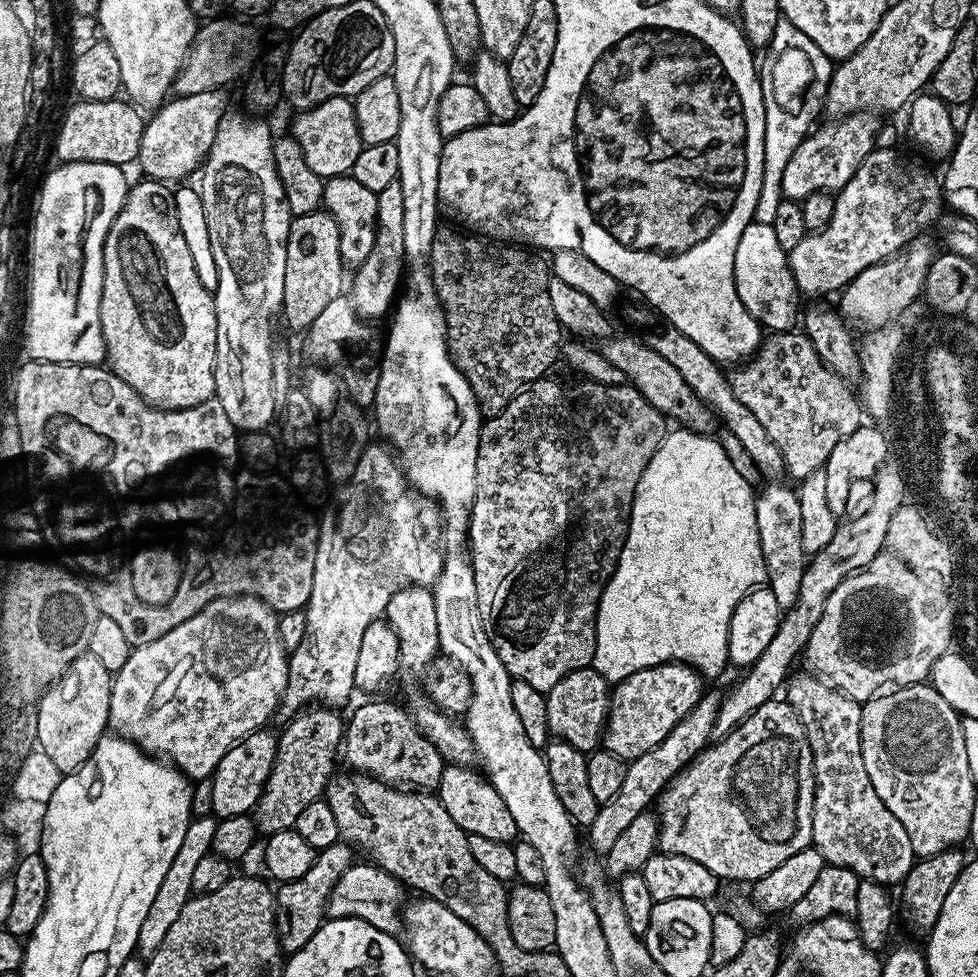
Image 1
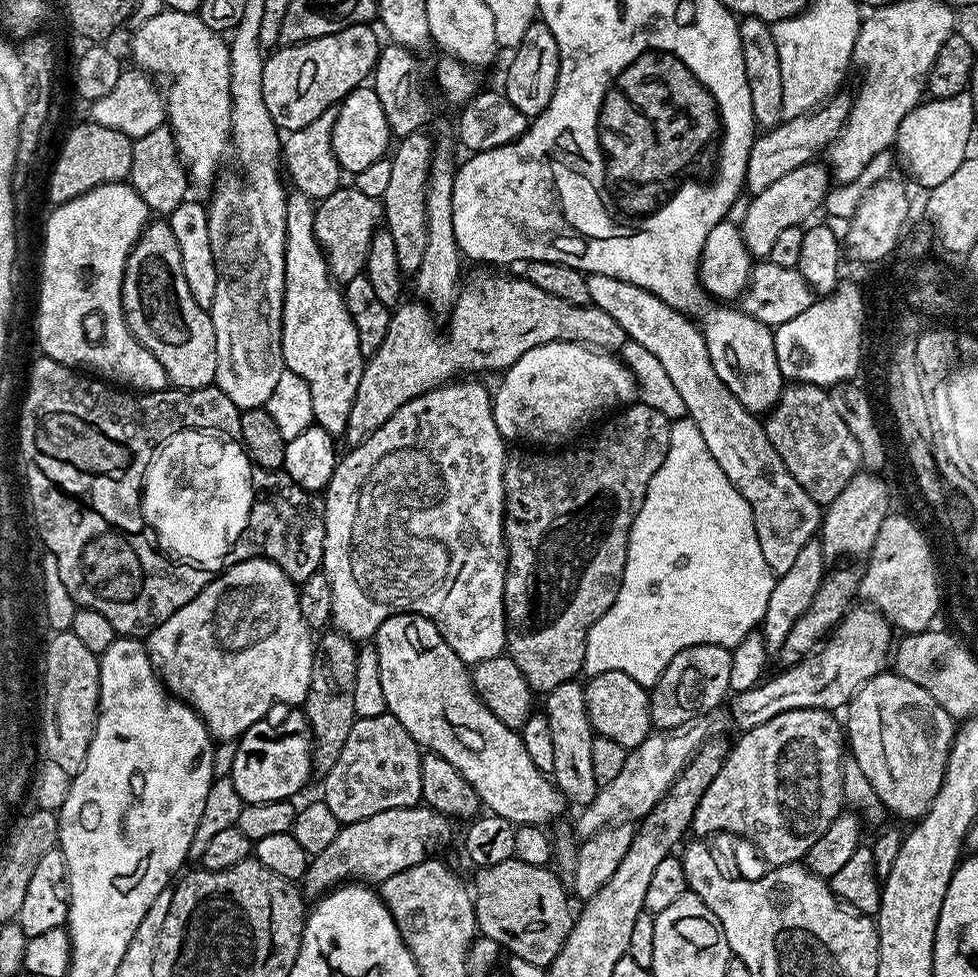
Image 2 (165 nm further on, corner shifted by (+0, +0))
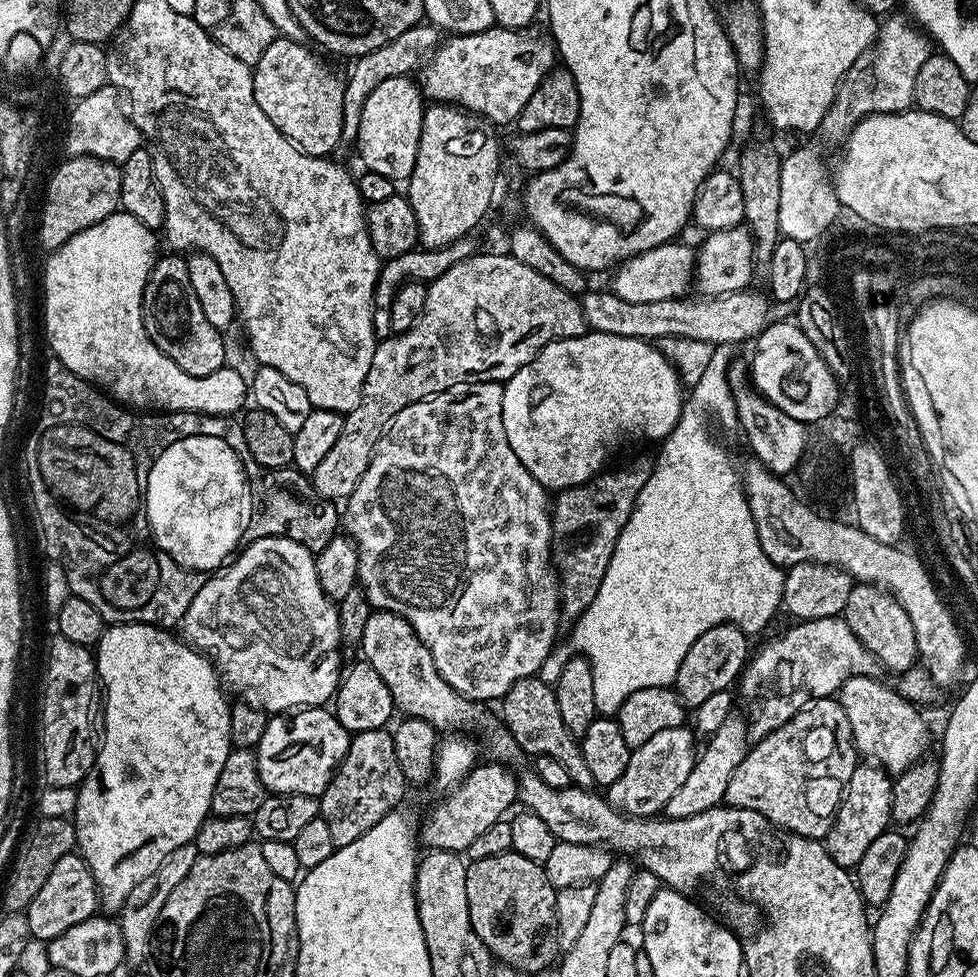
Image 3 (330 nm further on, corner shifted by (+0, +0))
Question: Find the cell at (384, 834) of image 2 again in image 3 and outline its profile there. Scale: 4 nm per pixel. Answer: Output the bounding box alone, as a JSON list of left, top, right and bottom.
[418,762,518,853]

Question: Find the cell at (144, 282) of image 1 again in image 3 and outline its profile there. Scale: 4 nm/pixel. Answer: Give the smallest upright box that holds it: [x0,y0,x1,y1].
[144,254,225,376]

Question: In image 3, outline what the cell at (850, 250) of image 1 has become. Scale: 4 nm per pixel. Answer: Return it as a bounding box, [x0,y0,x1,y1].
[580,288,769,346]

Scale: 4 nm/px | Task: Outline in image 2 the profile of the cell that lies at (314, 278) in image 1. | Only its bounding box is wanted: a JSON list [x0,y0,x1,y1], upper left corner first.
[314,186,384,286]

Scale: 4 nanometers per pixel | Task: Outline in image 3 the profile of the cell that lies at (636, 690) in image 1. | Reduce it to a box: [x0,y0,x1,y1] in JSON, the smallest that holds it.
[674,624,750,709]

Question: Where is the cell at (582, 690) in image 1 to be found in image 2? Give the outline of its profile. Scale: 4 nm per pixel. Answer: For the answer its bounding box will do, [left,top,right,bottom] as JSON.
[584,670,653,750]

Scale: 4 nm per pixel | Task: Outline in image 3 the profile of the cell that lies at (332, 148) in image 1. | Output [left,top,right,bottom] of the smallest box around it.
[354,76,426,182]

